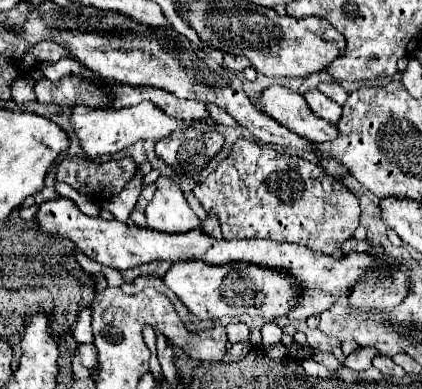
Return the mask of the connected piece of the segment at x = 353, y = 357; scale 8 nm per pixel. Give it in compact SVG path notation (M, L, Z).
M362 347L362 349L356 349L354 353L350 353L346 357L346 365L354 371L366 371L370 365L372 365L372 357L376 355L378 351L372 349L372 347Z

